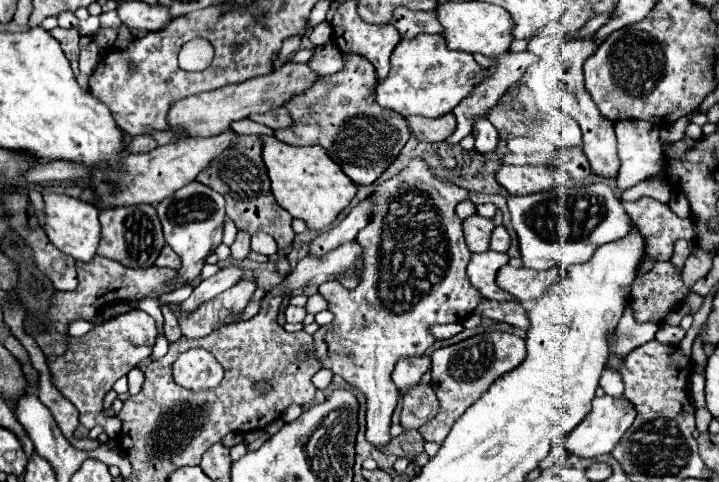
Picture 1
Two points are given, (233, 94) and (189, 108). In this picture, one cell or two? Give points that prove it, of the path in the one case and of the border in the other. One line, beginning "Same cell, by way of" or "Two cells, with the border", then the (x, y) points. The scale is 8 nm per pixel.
Same cell, by way of (212, 112)

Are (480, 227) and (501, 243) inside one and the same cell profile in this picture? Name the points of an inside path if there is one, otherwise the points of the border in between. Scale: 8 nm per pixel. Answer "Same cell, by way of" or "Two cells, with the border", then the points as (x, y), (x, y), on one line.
Two cells, with the border (490, 250), (492, 231), (495, 229), (495, 227)

